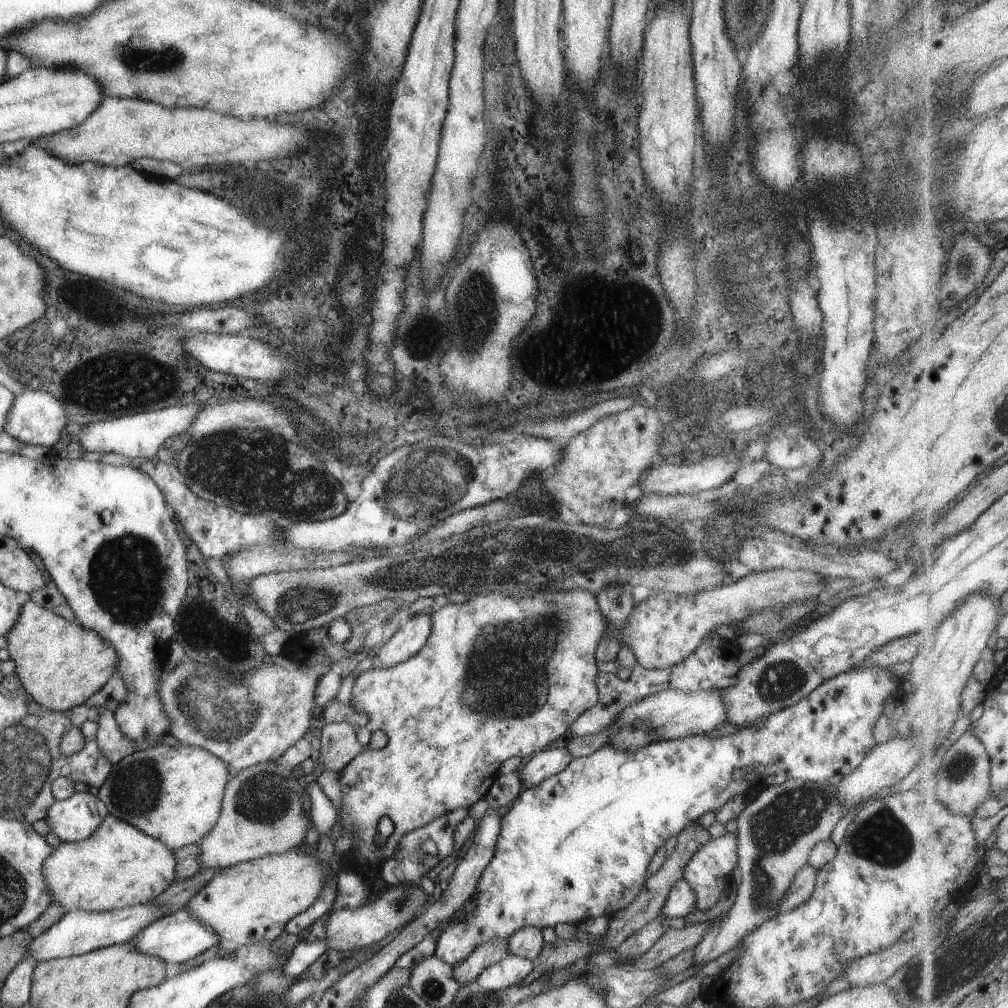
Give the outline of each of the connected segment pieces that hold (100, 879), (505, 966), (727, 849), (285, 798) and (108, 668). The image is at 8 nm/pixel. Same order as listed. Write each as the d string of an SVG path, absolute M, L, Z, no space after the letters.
M107 814L101 820L101 824L97 824L97 828L83 840L60 842L43 860L41 874L51 894L51 902L59 904L63 909L63 915L70 910L105 912L145 904L153 900L153 897L175 879L175 858L173 858L173 851L167 850L159 840L133 828L131 823L127 824Z
M507 955L503 960L483 968L475 980L474 987L489 993L519 985L533 967L533 961L528 958Z
M726 833L719 838L712 838L699 850L696 850L683 868L683 880L691 886L695 894L694 910L704 912L714 906L717 898L727 883L730 881L730 874L738 866L737 864L737 836Z
M263 761L238 770L233 778L225 782L217 822L197 844L200 868L219 870L266 854L284 853L296 847L303 847L303 837L310 827L310 822L302 801L303 785L291 776L290 769L273 761Z
M32 600L25 601L17 616L17 623L4 635L9 659L13 660L14 671L19 676L21 686L32 700L43 709L63 713L74 706L82 705L89 696L95 694L100 686L115 673L117 654L115 648L105 642L95 632L55 615L51 610L37 606Z

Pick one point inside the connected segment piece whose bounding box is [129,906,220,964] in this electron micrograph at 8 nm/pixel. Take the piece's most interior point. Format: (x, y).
(177, 936)

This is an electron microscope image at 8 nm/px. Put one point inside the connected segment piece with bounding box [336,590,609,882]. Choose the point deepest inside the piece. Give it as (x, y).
(498, 677)

